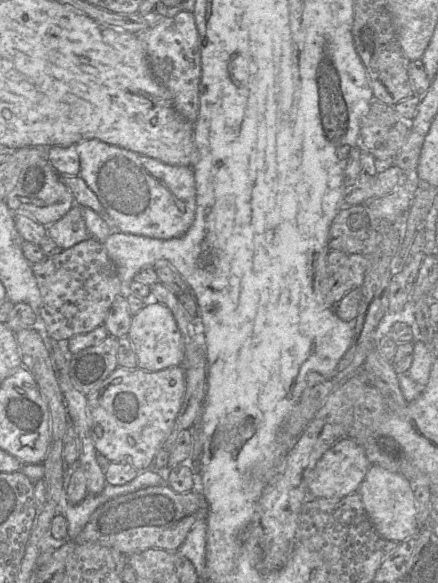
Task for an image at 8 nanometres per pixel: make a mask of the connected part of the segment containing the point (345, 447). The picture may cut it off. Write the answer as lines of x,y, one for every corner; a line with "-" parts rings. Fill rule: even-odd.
349,437
340,439
323,454
311,472
308,481
309,497
341,499
358,492
370,466
371,463
361,445

